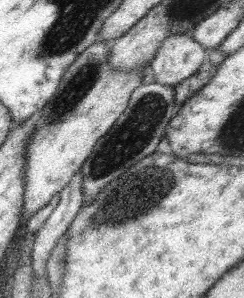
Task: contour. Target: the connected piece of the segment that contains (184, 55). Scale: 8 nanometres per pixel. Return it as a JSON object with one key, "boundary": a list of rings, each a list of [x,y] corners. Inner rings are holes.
{"boundary":[[[171,33],[155,51],[148,69],[153,73],[155,84],[174,87],[193,75],[205,59],[207,50],[195,39],[185,33]]]}

